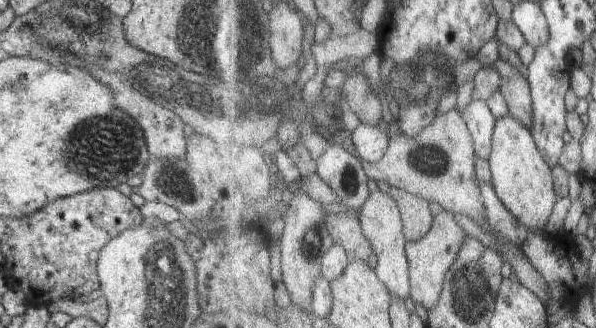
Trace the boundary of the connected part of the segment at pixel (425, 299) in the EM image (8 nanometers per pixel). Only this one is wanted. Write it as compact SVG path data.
M444 208L437 216L434 228L426 238L420 241L410 241L407 249L411 258L411 273L414 282L411 296L416 303L420 302L428 312L438 308L445 292L448 273L459 261L462 249L468 239L468 232L460 224L458 215L453 210Z

